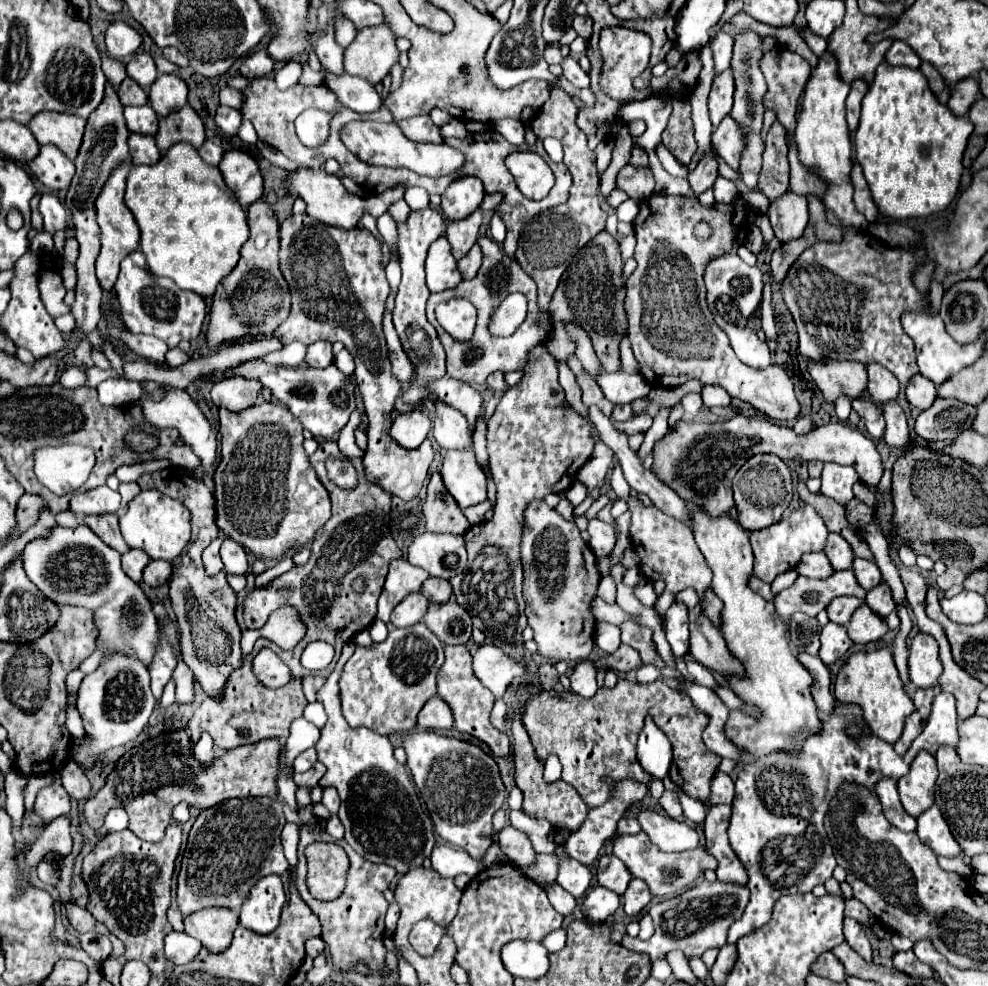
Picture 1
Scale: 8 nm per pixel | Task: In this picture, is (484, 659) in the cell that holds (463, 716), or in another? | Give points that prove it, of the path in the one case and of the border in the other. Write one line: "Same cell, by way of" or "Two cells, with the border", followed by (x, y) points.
Two cells, with the border (473, 653), (474, 673), (480, 680), (480, 683), (492, 691), (495, 698)

